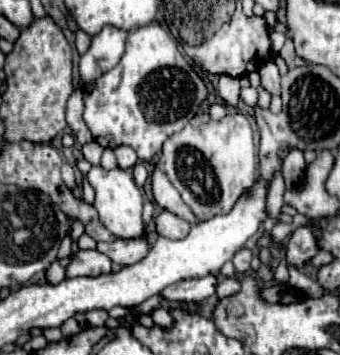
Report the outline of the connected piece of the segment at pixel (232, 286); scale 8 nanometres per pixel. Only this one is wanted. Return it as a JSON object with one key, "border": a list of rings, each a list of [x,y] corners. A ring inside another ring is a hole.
{"border":[[[221,278],[217,286],[217,296],[227,298],[231,294],[237,294],[241,290],[241,282],[237,278]]]}

